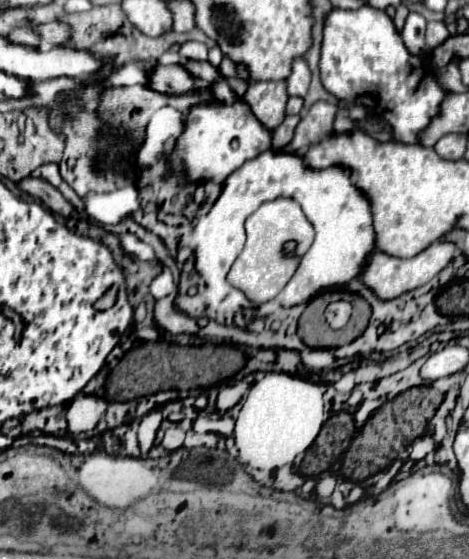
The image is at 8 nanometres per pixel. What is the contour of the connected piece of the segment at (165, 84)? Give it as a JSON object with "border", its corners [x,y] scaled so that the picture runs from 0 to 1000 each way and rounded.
{"border":[[[330,114],[326,125],[318,129],[313,154],[348,168],[399,168],[412,165],[416,147],[386,114],[365,114],[365,118]]]}

